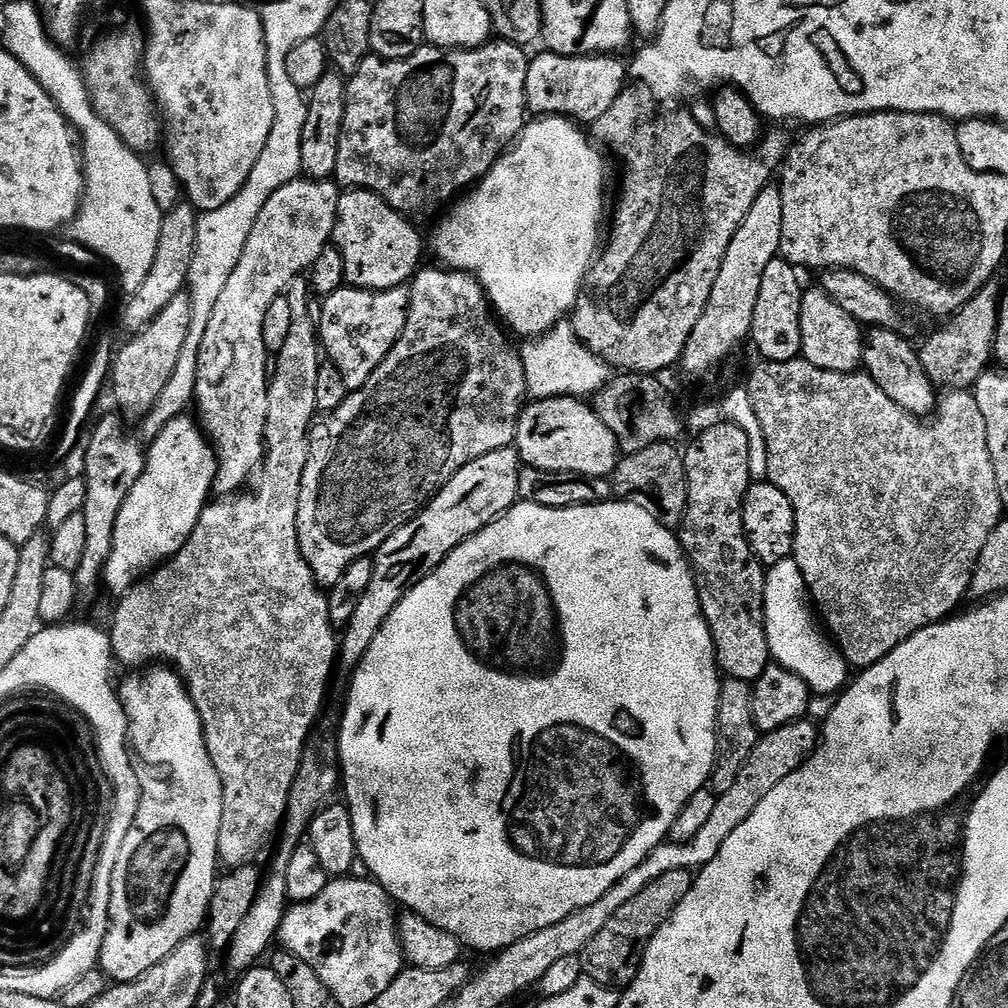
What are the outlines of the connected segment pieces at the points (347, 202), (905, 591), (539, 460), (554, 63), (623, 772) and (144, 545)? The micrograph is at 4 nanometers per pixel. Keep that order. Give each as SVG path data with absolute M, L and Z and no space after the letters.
M365 188L345 191L338 202L336 225L331 243L346 262L346 281L353 288L369 288L381 292L407 285L421 267L420 255L426 248L420 245L420 232L404 213L394 210L387 200Z
M803 358L790 362L760 362L753 370L752 377L746 381L746 387L765 436L769 462L767 479L777 484L794 506L796 537L792 556L798 570L802 570L802 578L819 619L826 625L831 639L849 665L853 669L863 670L877 664L918 630L928 624L939 624L949 614L955 613L961 607L959 604L963 602L964 595L969 595L972 571L982 554L982 546L986 546L986 538L994 534L994 526L1000 524L1006 512L1006 505L1000 501L998 494L998 478L994 478L994 462L986 442L986 422L982 419L982 410L978 410L975 395L968 390L945 391L939 397L935 412L924 419L902 410L898 402L890 402L890 398L886 398L886 394L882 394L882 390L878 390L876 383L863 371L831 372Z
M555 396L549 400L529 403L516 422L514 447L520 453L521 461L529 468L546 472L569 471L575 474L611 477L616 463L622 459L619 442L610 427L602 422L591 403L574 396Z
M547 50L541 52L541 56L529 59L526 74L528 112L537 117L567 116L573 122L595 122L614 106L614 98L626 90L624 79L629 79L630 72L615 55L563 56Z
M611 498L611 499L608 499L608 500L605 500L605 501L604 501L604 503L596 503L596 504L586 504L586 505L580 505L580 504L578 504L578 505L570 505L570 506L569 506L569 507L568 507L568 508L551 508L551 507L550 507L550 506L544 506L544 505L538 505L538 504L528 504L528 503L523 503L523 502L517 502L517 503L515 503L515 504L513 504L513 505L512 505L512 507L511 507L511 508L509 508L509 509L508 509L508 511L507 511L507 512L505 512L505 513L504 513L504 515L502 515L502 516L499 516L499 517L498 517L498 518L497 518L497 520L495 520L495 522L494 522L494 523L492 523L492 524L488 524L488 525L487 525L487 526L486 526L486 527L484 527L484 528L483 528L483 530L481 530L481 531L480 531L480 532L479 532L479 533L478 533L478 534L474 534L474 535L473 535L473 536L471 536L471 538L470 538L470 539L468 539L468 540L463 540L463 541L462 541L462 543L460 543L460 545L458 545L458 547L457 547L457 548L455 548L455 549L454 549L454 550L453 550L453 552L451 552L451 554L449 554L449 556L448 556L448 557L447 557L447 558L445 558L445 560L444 560L444 561L442 561L442 562L441 562L441 564L440 564L440 565L439 565L439 566L438 566L438 567L436 567L436 569L434 569L434 571L433 571L433 572L432 572L432 573L430 573L430 575L428 575L428 577L427 577L427 578L426 578L426 579L424 579L424 580L420 580L420 581L418 581L418 583L417 583L417 584L416 584L416 585L414 585L414 587L413 587L413 588L412 588L412 589L410 589L410 590L409 590L409 592L407 592L407 594L406 594L406 595L405 595L405 596L403 596L403 597L402 597L402 598L401 598L401 599L400 599L400 601L399 601L399 602L398 602L398 606L397 606L397 607L396 607L396 609L395 609L395 610L393 610L393 612L392 612L392 613L391 613L391 614L390 614L390 618L386 618L386 622L385 622L385 623L384 623L384 625L383 625L383 626L382 626L382 630L378 630L378 638L374 638L374 642L373 642L373 643L372 643L372 645L371 645L371 646L370 646L370 650L369 650L369 651L368 651L368 652L367 652L367 653L366 653L366 655L364 655L364 660L363 660L363 662L362 662L362 663L361 663L361 664L360 664L360 667L359 667L359 668L357 668L357 669L355 669L355 672L354 672L354 675L353 675L353 676L356 676L356 677L354 677L354 678L353 678L353 680L352 680L352 689L350 689L350 690L349 690L349 692L348 692L348 705L346 705L346 706L345 706L345 708L344 708L344 717L342 717L342 718L341 718L341 720L340 720L340 740L339 740L339 739L338 739L338 760L339 760L339 763L340 763L340 764L341 764L341 765L342 765L342 796L343 796L343 792L344 792L344 796L345 796L345 797L344 797L344 796L343 796L343 799L344 799L344 800L345 800L345 801L346 801L346 803L347 803L347 806L348 806L348 809L349 809L349 810L350 810L350 818L351 818L351 819L352 819L352 821L353 821L353 822L354 822L354 838L355 838L355 839L356 839L356 854L357 854L357 857L360 857L360 859L361 859L361 860L362 860L362 862L364 862L364 863L365 863L365 864L366 864L366 866L368 866L368 867L369 867L369 874L370 874L370 876L371 876L371 879L373 879L373 880L375 880L375 881L376 881L376 883L378 883L378 884L381 884L381 886L382 886L382 887L384 887L384 889L386 889L386 891L388 891L388 895L389 895L389 896L391 896L391 897L392 897L392 899L393 899L393 901L395 901L395 903L396 903L396 904L397 904L397 905L400 905L400 904L404 904L404 905L400 905L400 906L403 906L403 907L404 907L404 908L405 908L405 909L407 909L407 911L409 911L409 912L417 912L417 914L418 914L418 915L420 915L420 916L421 916L421 917L422 917L422 918L426 918L426 922L430 922L430 923L431 923L431 924L433 924L433 925L434 925L434 926L438 926L438 927L439 927L439 928L441 928L441 929L442 929L442 930L446 930L446 931L447 931L447 932L449 932L449 933L450 933L450 934L454 934L454 935L455 935L455 936L456 936L456 937L458 937L458 938L459 938L459 939L460 939L460 942L461 942L461 945L464 945L464 946L467 946L467 947L468 947L468 944L469 944L469 946L470 946L470 947L472 947L472 948L477 948L477 950L478 950L478 951L480 951L480 952L488 952L488 953L487 953L487 954L495 954L495 953L497 953L497 952L499 952L499 951L500 951L500 949L502 949L502 948L508 948L508 947L509 947L509 946L511 946L511 945L512 945L512 944L513 944L513 943L514 943L514 942L518 942L518 941L519 941L519 940L521 940L521 939L522 939L522 938L526 938L526 937L527 937L527 936L529 936L529 935L530 935L530 934L534 934L534 933L535 933L535 932L537 932L537 931L538 931L538 930L546 930L546 926L554 926L554 922L562 922L562 918L566 918L566 917L567 917L567 916L569 916L569 915L570 915L570 914L574 914L574 913L575 913L575 912L577 912L577 911L578 911L578 910L582 910L582 909L583 909L583 908L585 908L585 907L586 907L586 906L590 906L590 902L598 902L598 898L602 898L602 894L606 894L606 890L610 890L610 889L611 889L611 888L613 888L613 887L614 887L614 885L616 885L616 883L618 883L618 882L619 882L619 881L620 881L620 879L621 879L621 878L623 878L623 877L624 877L624 876L625 876L625 875L626 875L626 874L630 874L630 870L634 870L634 869L635 869L635 868L636 868L636 867L637 867L637 866L639 866L639 864L641 864L641 862L643 862L643 861L644 861L644 859L646 859L646 857L648 857L648 855L650 855L650 853L652 853L652 852L653 852L653 851L654 851L654 850L655 850L655 848L656 848L656 847L657 847L657 846L659 846L659 844L662 844L662 843L665 843L665 840L666 840L666 837L667 837L667 834L668 834L668 831L669 831L669 830L670 830L670 826L674 826L674 818L678 818L678 814L679 814L679 813L680 813L680 811L681 811L681 810L682 810L682 806L686 806L686 802L687 802L687 801L688 801L688 799L689 799L689 798L690 798L690 797L692 797L692 796L693 796L693 795L694 795L694 794L698 794L698 790L702 790L702 789L703 789L703 788L704 788L704 787L705 787L705 786L706 786L706 785L707 785L707 784L708 784L708 783L709 783L709 781L711 781L711 778L712 778L712 769L713 769L713 768L715 768L715 766L716 766L716 750L717 750L717 747L718 747L718 729L717 729L717 726L716 726L716 719L717 719L717 718L718 718L718 694L719 694L719 693L720 693L720 686L721 686L721 683L722 683L722 673L721 673L721 671L720 671L720 669L719 669L719 668L717 668L717 667L716 667L716 651L715 651L715 650L714 650L714 642L713 642L713 641L712 641L712 635L711 635L711 634L710 634L710 630L709 630L709 629L708 629L708 623L707 623L707 622L706 622L706 618L705 618L705 617L704 617L704 615L703 615L703 614L702 614L702 610L701 610L701 609L700 609L700 599L699 599L699 598L698 598L698 590L697 590L697 589L696 589L696 580L695 580L695 579L694 579L694 578L693 578L693 577L692 577L692 566L691 566L691 564L689 564L689 562L688 562L688 558L687 558L687 556L685 556L685 555L684 555L684 547L682 547L682 545L680 545L680 538L679 538L679 535L677 535L677 533L676 533L676 532L675 532L675 531L673 531L673 529L670 529L670 528L667 528L667 527L666 527L666 526L662 526L662 522L658 522L658 518L654 518L654 514L650 514L650 513L649 513L649 512L647 512L647 511L646 511L646 510L642 510L642 506L638 506L638 505L637 505L637 504L630 504L630 503L628 503L628 501L626 501L626 500L617 500L617 499L615 499L615 498Z
M185 414L174 418L151 441L144 461L144 473L134 482L134 490L126 494L122 502L122 510L118 510L118 522L114 526L114 538L110 546L110 558L104 567L102 584L109 588L116 598L130 591L140 583L145 576L160 567L165 560L169 560L190 538L202 510L207 508L216 483L216 452L202 431L201 425L191 415Z

